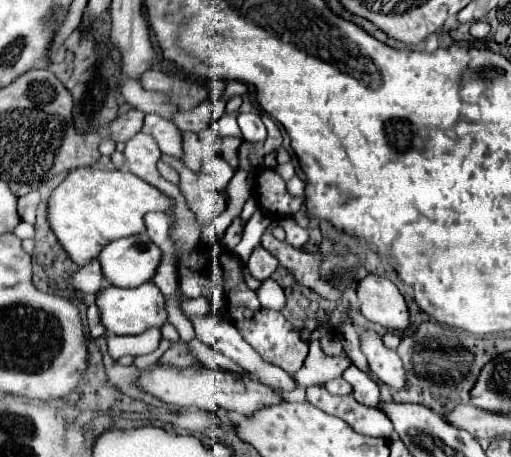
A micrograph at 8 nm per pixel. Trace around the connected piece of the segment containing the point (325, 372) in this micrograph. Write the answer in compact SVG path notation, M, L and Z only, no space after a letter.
M317 327L310 336L310 354L306 358L306 364L294 374L296 380L300 380L300 386L322 386L334 378L340 378L342 372L352 364L352 360L342 352L338 356L326 356L322 352L319 340L321 337L332 333L323 327Z

